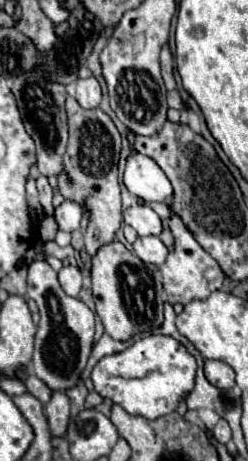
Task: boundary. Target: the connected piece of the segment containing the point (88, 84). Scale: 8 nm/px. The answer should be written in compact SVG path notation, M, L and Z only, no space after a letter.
M96 77L76 81L76 101L84 109L96 109L100 105L100 97L102 97L102 91Z

